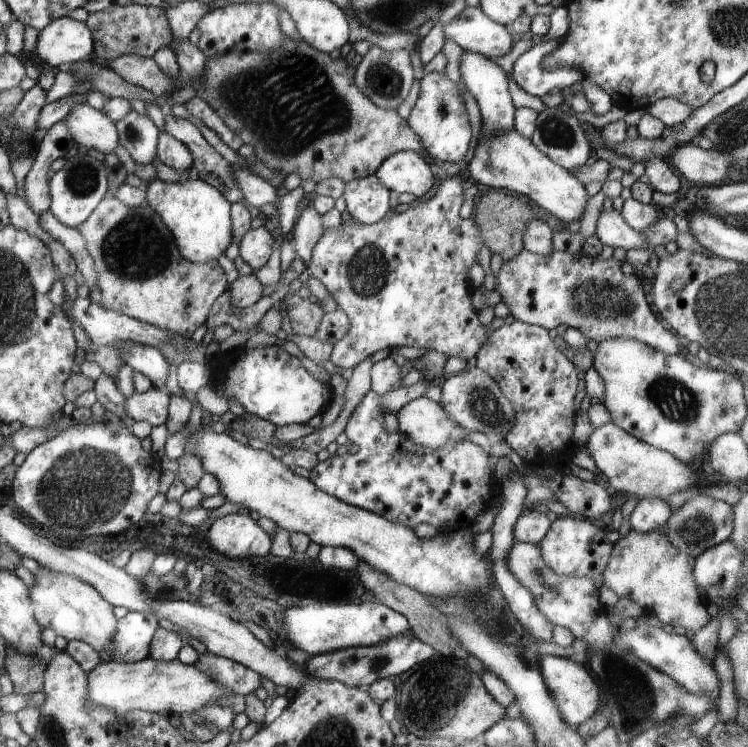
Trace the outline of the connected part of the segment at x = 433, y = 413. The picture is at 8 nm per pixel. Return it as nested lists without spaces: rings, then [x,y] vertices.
[[[420,396],[411,400],[407,405],[402,406],[396,413],[396,417],[399,420],[398,432],[408,436],[423,447],[437,449],[443,447],[449,440],[469,441],[467,435],[470,432],[451,419],[440,403],[427,397]]]

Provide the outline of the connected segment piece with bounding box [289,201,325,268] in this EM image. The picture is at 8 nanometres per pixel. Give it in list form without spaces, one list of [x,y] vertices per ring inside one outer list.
[[[310,201],[302,204],[301,211],[295,219],[290,233],[294,240],[294,248],[297,256],[302,258],[306,268],[311,261],[312,251],[318,240],[324,234],[322,219],[319,212],[311,205]]]

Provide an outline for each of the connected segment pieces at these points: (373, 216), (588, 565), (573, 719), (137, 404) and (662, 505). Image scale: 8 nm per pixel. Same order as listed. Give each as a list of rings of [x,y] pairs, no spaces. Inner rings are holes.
[[[376,175],[345,183],[342,198],[348,212],[359,223],[371,225],[390,214],[392,191],[381,184]]]
[[[572,514],[551,522],[550,530],[547,530],[537,545],[542,550],[546,564],[559,575],[567,577],[586,576],[594,579],[600,576],[602,570],[608,568],[610,552],[613,552],[612,544],[608,542],[604,529],[600,530],[592,522]]]
[[[541,655],[540,666],[542,676],[545,678],[548,688],[552,691],[552,696],[557,704],[557,709],[561,712],[561,717],[574,726],[581,725],[588,721],[594,713],[598,712],[600,703],[600,686],[595,678],[588,674],[584,664],[576,664],[576,661],[556,655]]]
[[[152,387],[142,393],[134,391],[126,397],[123,409],[134,421],[145,420],[152,426],[166,424],[169,419],[169,396],[167,391],[161,392]]]
[[[648,497],[638,500],[628,520],[632,529],[647,533],[664,528],[672,513],[665,499]]]

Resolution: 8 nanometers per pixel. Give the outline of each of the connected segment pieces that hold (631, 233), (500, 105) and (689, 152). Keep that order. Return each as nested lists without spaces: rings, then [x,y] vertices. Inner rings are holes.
[[[614,209],[612,211],[601,211],[595,233],[602,244],[613,246],[614,249],[622,247],[627,251],[630,248],[642,247],[651,250],[651,252],[653,249],[637,230],[627,225],[622,215]]]
[[[464,51],[459,66],[461,80],[464,86],[474,96],[481,110],[484,128],[492,136],[494,133],[507,133],[514,129],[516,107],[512,103],[508,89],[509,76],[496,61],[475,52]]]
[[[691,142],[673,148],[666,160],[680,176],[697,187],[722,184],[732,161],[720,151],[702,149]]]

